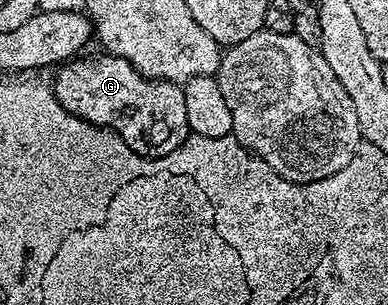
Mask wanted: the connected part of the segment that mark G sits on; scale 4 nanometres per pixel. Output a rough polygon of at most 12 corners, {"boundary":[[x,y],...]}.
{"boundary":[[117,57],[55,70],[61,107],[140,157],[190,135],[183,88]]}

